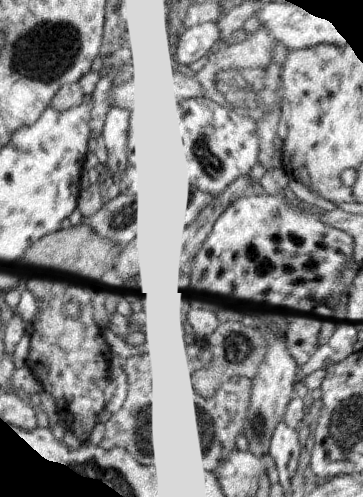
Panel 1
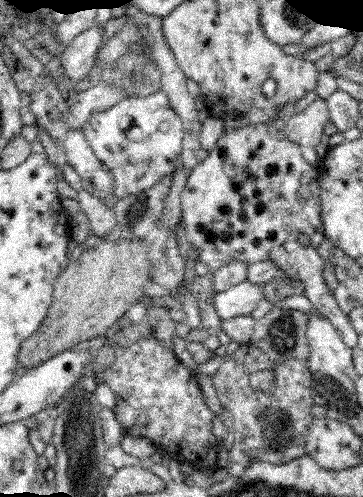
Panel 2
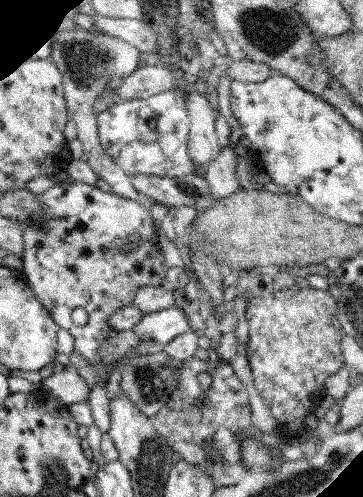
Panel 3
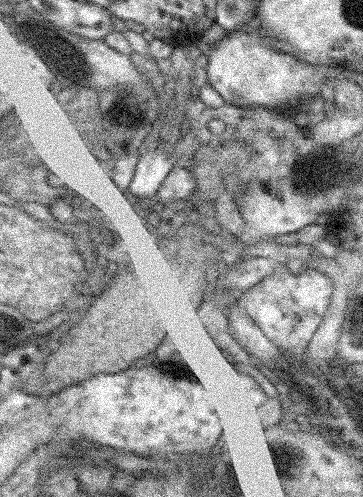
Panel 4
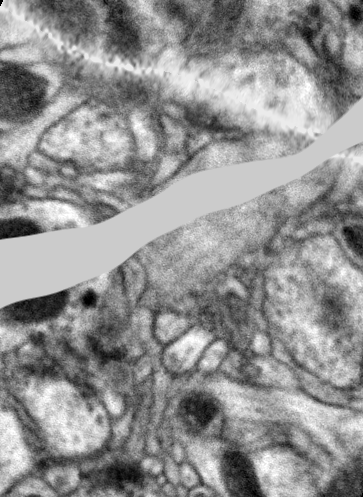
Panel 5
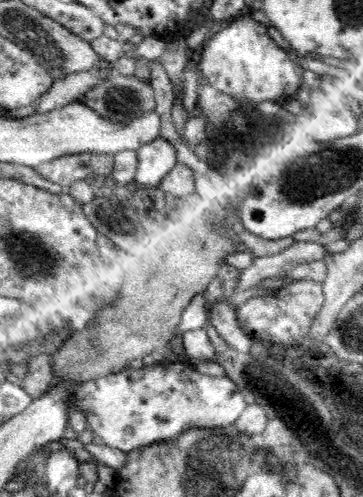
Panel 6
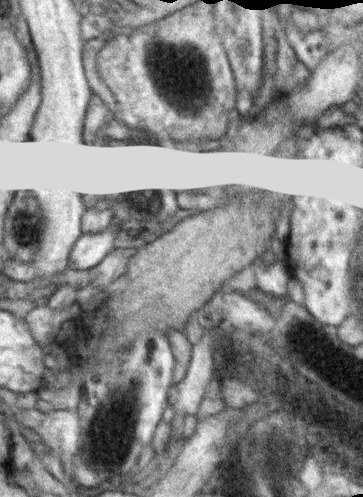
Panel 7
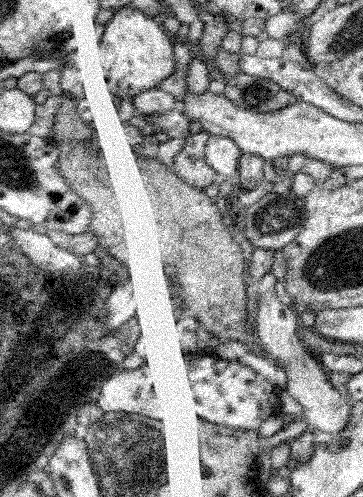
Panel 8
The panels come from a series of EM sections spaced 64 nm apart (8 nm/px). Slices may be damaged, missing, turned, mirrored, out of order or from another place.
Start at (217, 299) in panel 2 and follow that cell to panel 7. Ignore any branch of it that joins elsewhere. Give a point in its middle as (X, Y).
(92, 248)

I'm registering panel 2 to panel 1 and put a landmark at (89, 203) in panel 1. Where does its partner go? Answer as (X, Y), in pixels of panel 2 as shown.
(83, 228)

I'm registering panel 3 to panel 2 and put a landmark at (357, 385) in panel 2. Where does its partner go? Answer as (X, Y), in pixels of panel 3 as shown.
(127, 464)

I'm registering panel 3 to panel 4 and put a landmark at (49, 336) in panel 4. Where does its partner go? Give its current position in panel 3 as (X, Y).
(329, 272)

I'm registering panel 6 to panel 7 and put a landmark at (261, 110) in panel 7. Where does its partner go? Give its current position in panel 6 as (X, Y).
(64, 343)

